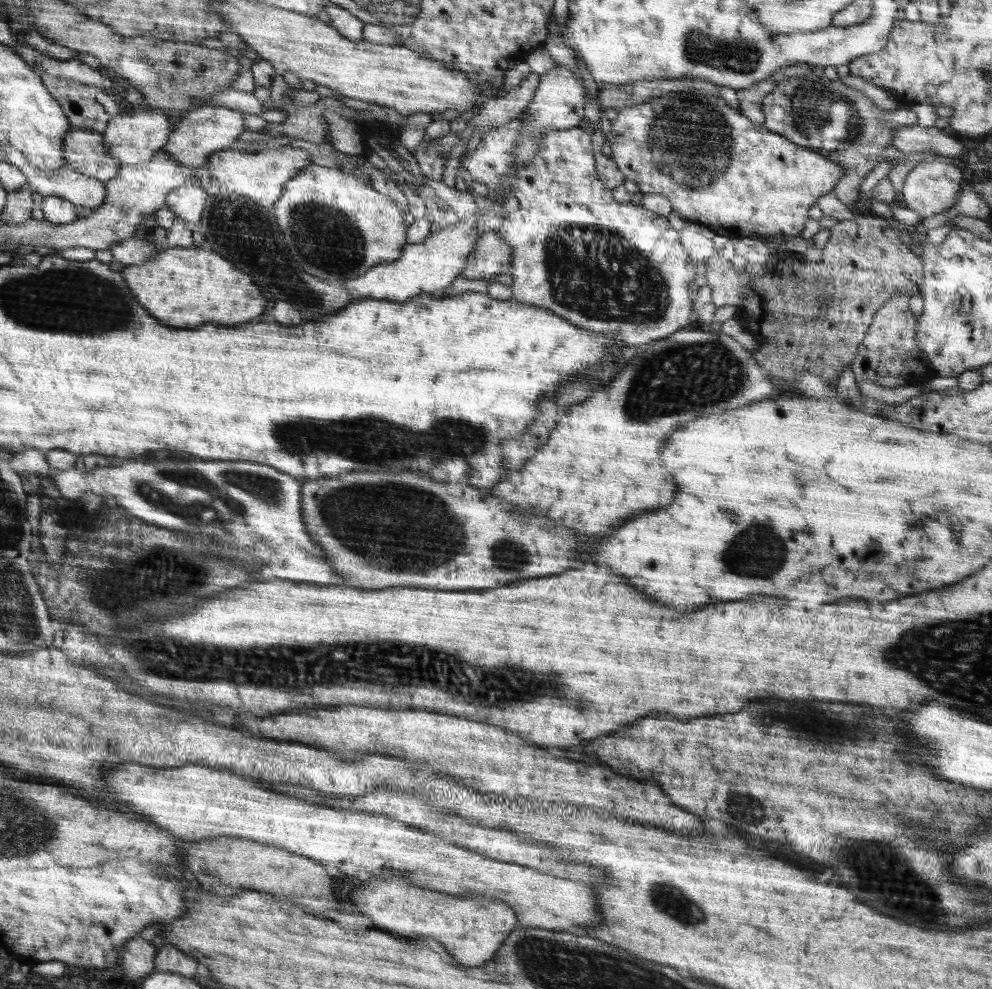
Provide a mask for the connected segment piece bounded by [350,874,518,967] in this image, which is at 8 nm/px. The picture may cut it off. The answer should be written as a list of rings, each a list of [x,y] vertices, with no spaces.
[[[390,874],[388,878],[366,882],[366,886],[360,890],[356,888],[350,894],[350,902],[356,910],[374,920],[378,928],[390,934],[430,936],[438,940],[450,954],[454,954],[454,960],[462,962],[464,966],[474,967],[488,962],[518,924],[513,907],[508,908],[508,904],[501,899],[491,896],[482,896],[476,900],[470,896],[458,897],[446,894],[445,891],[414,886],[404,878],[406,876],[402,874]]]

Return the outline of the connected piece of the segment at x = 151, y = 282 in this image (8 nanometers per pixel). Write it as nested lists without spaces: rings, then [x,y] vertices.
[[[172,247],[151,256],[142,264],[126,265],[121,273],[142,306],[150,306],[152,296],[152,316],[168,326],[186,328],[206,322],[230,326],[260,316],[266,308],[266,298],[260,296],[260,290],[250,276],[234,268],[233,263],[228,266],[228,260],[208,248]]]

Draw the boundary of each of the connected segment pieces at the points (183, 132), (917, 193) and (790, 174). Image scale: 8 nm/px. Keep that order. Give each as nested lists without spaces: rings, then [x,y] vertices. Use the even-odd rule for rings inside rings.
[[[222,106],[196,108],[184,116],[161,150],[172,154],[184,166],[202,166],[210,153],[232,148],[242,132],[246,132],[242,113]]]
[[[935,159],[931,162],[918,163],[908,174],[904,181],[902,191],[899,193],[904,200],[904,206],[911,208],[924,219],[928,216],[946,212],[954,207],[960,191],[961,171],[954,163],[946,164]]]
[[[702,91],[674,93],[652,102],[620,110],[612,122],[606,142],[610,158],[625,178],[636,183],[643,194],[664,194],[672,208],[715,234],[733,238],[793,237],[804,228],[808,208],[824,194],[834,191],[841,178],[840,163],[762,125],[754,125],[744,114],[726,105],[722,97]]]

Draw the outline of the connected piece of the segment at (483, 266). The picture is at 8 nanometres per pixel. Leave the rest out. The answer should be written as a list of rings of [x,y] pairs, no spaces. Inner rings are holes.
[[[486,230],[468,255],[462,278],[486,279],[508,272],[512,258],[511,248],[495,231]]]

